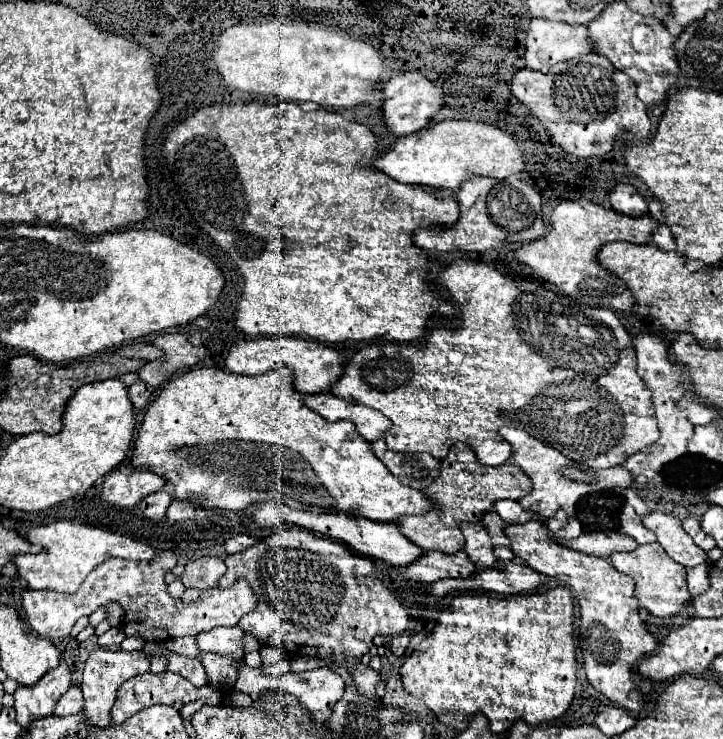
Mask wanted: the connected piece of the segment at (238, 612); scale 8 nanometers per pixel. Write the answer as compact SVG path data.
M157 551L155 559L149 561L127 561L119 557L111 557L95 567L83 585L75 593L57 593L47 589L27 589L21 595L23 613L29 625L47 639L67 637L75 621L83 615L91 615L95 609L105 605L107 601L119 601L125 609L125 635L139 635L143 641L167 641L183 635L197 635L199 631L209 631L215 627L235 627L243 613L249 613L255 607L257 599L251 587L245 581L237 581L227 589L207 589L201 591L195 603L185 603L181 599L173 599L167 593L165 573L177 565L177 555L173 551Z

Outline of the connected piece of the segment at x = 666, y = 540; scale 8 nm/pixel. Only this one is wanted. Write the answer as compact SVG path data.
M655 509L643 517L643 525L657 535L657 543L677 563L685 567L697 567L707 561L707 555L703 553L703 549L699 549L693 543L693 539L683 531L681 519Z

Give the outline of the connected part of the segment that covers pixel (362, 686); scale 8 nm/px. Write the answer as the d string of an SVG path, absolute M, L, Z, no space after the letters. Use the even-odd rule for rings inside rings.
M361 663L355 665L355 685L359 685L359 693L361 695L367 695L367 699L379 699L381 697L377 695L377 683L381 683L381 673L371 669L371 667L365 667Z

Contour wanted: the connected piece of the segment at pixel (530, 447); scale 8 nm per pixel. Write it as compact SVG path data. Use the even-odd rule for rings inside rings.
M501 427L499 435L509 441L511 445L511 463L515 463L533 483L533 489L529 495L525 495L519 503L523 509L533 511L535 515L543 515L545 519L553 517L557 509L563 509L567 515L575 515L575 507L577 501L589 493L597 493L603 489L611 489L611 487L631 487L635 481L631 479L631 475L621 469L621 467L611 467L611 469L601 469L601 471L593 471L577 461L567 459L565 455L561 455L557 449L541 443L539 439L531 437L529 433L521 431L521 429L511 429L511 427Z

